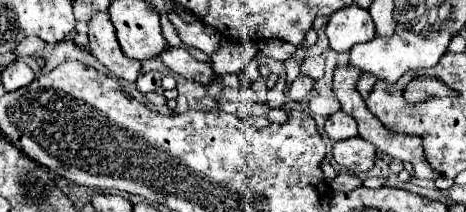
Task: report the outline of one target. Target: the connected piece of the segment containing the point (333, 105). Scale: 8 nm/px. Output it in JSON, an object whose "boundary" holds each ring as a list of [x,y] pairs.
{"boundary":[[[318,96],[318,98],[314,98],[314,100],[310,100],[308,102],[308,108],[310,108],[310,114],[312,116],[316,116],[316,114],[320,114],[320,116],[330,116],[330,114],[334,114],[334,112],[338,112],[340,110],[340,102],[336,100],[336,98],[322,98],[322,96]]]}

